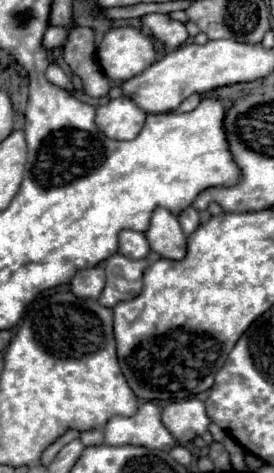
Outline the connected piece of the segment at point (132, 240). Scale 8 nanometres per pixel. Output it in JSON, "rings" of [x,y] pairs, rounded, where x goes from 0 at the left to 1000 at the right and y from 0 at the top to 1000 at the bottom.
{"rings":[[[445,486],[431,495],[431,533],[467,545],[533,545],[533,537],[547,533],[540,507],[518,490]]]}

